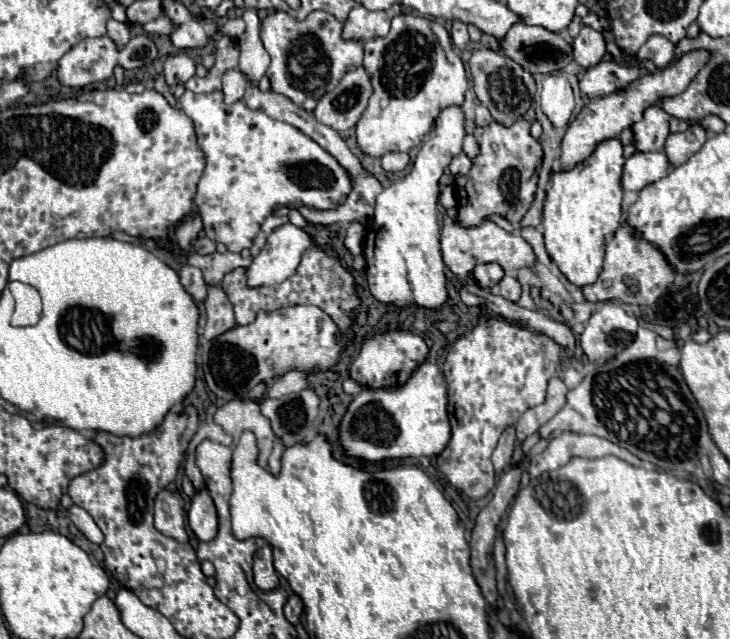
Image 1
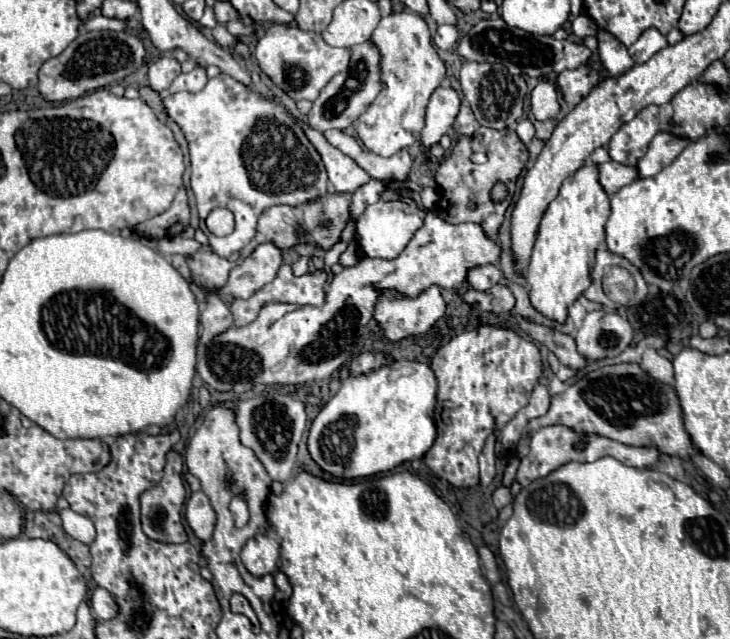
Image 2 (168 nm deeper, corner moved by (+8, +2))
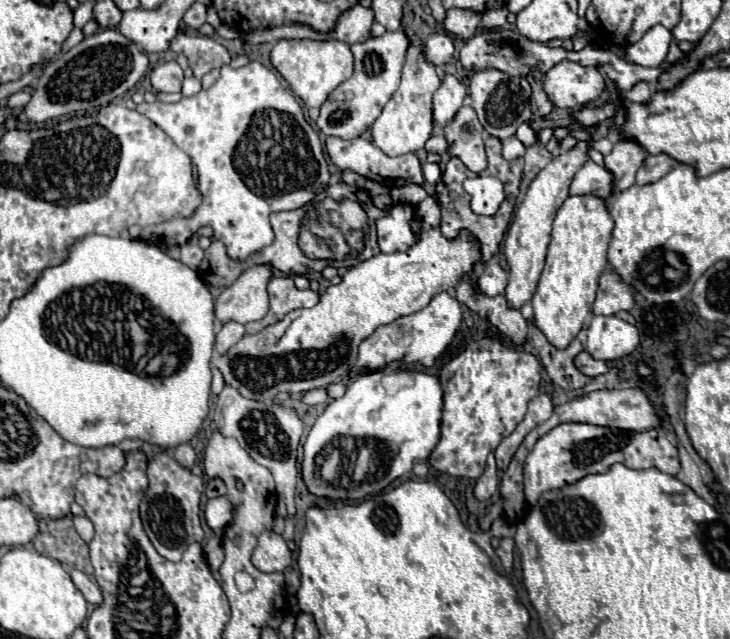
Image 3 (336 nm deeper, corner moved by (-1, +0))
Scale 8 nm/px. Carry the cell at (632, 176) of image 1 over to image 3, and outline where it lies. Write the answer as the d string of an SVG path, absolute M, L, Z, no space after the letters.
M588 160L576 172L576 176L570 184L570 196L594 194L594 196L604 198L604 196L608 196L608 192L612 192L612 174L604 166L598 166L592 160Z

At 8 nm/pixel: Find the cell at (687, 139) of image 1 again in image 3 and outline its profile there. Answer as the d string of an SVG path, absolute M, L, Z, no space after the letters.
M648 156L636 174L636 184L640 184L640 186L652 184L652 182L660 180L674 166L676 164L672 164L672 160L668 160L668 156Z

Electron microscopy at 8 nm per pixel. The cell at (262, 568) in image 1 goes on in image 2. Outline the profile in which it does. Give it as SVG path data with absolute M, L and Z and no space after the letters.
M259 534L243 546L241 560L243 560L245 568L257 578L271 574L277 568L279 542L267 534Z

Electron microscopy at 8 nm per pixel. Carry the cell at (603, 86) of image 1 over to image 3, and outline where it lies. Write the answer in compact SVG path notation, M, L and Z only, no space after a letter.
M562 60L542 76L544 92L556 108L576 110L580 104L594 102L604 90L598 68Z

